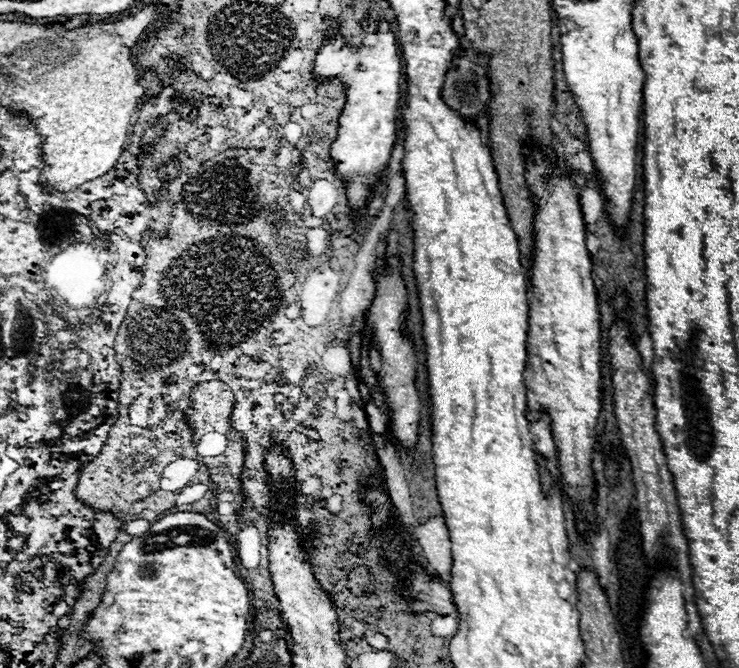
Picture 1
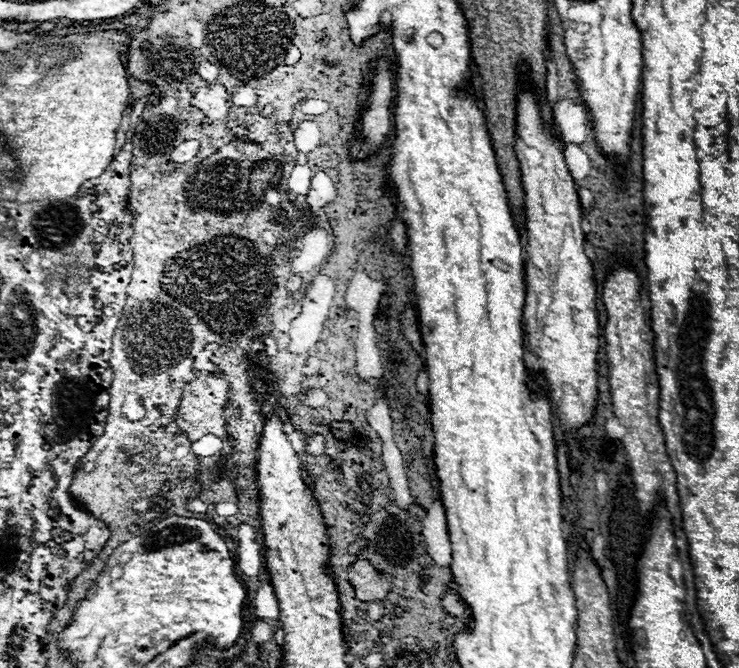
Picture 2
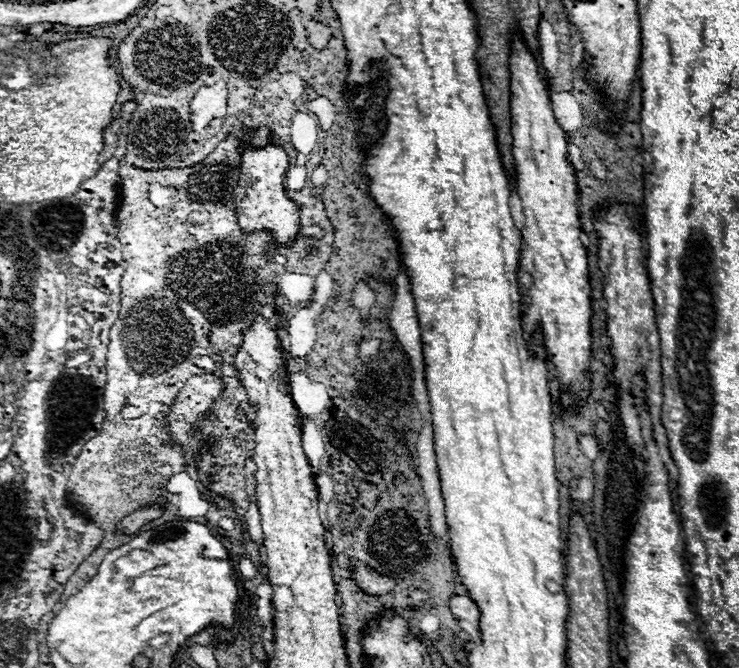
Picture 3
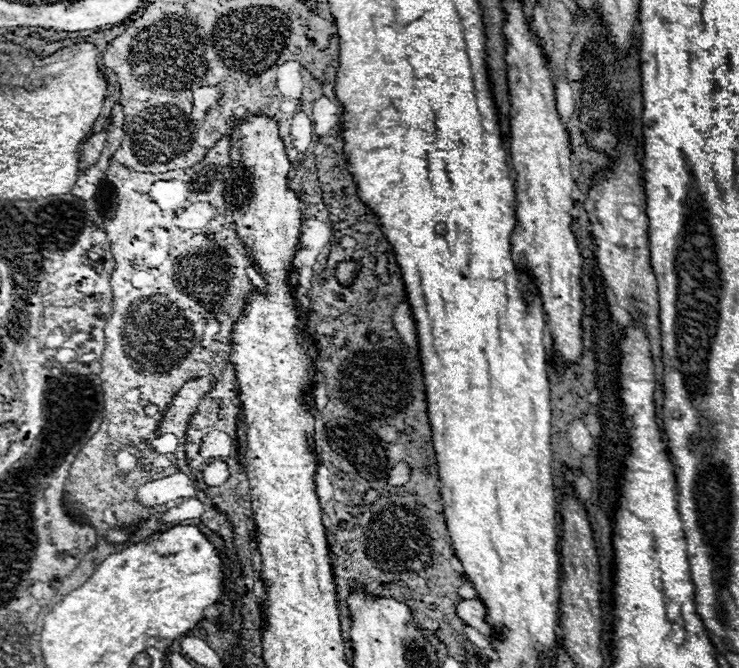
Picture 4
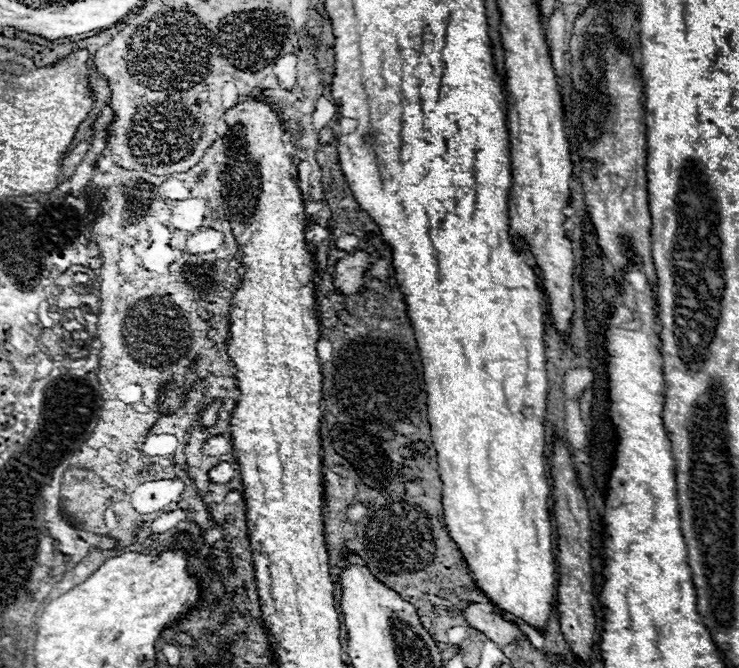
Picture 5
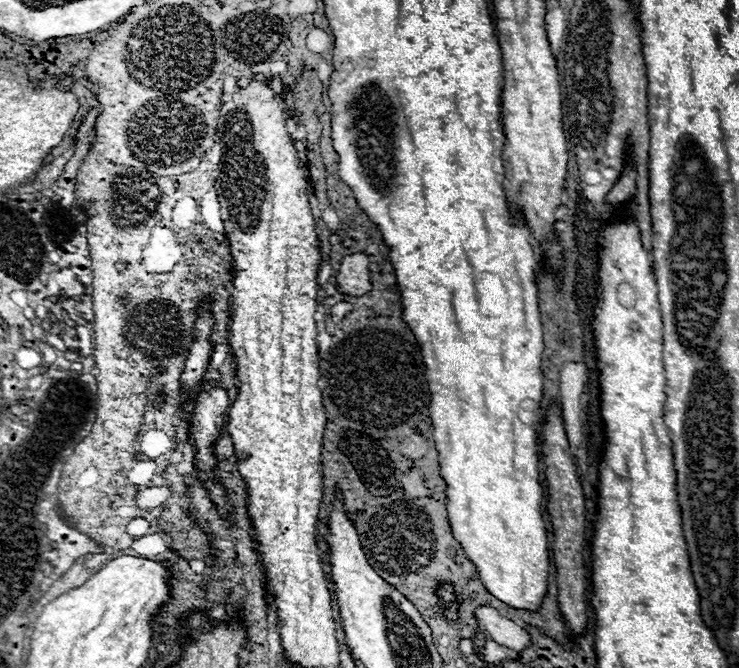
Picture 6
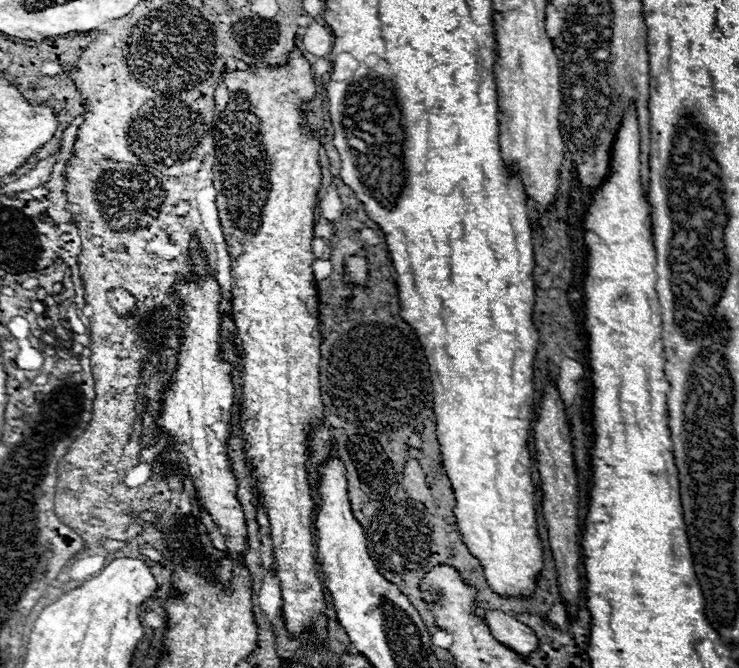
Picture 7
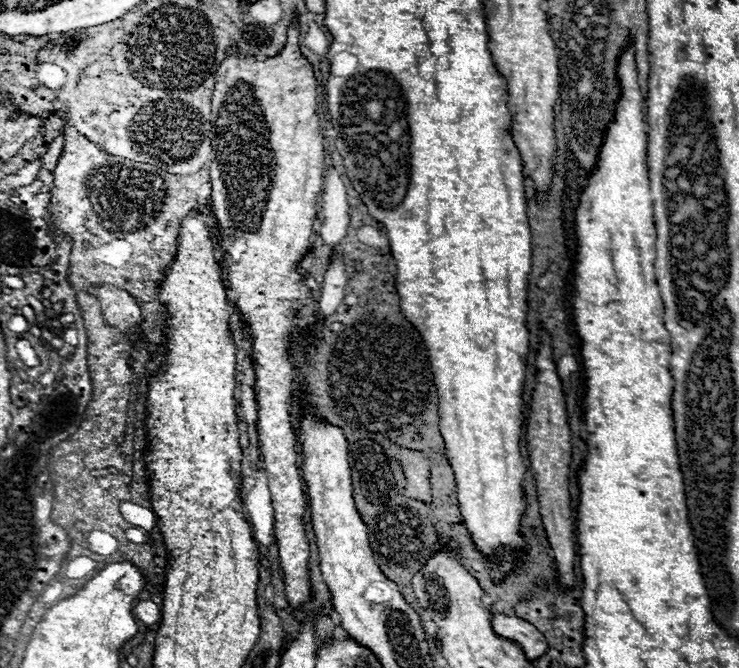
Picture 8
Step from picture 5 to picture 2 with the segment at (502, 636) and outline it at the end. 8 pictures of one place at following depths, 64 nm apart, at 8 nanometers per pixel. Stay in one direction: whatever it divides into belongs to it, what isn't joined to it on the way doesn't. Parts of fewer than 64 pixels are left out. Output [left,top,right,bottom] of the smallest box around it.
[442,592,470,620]

